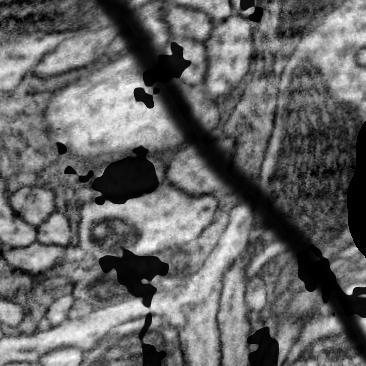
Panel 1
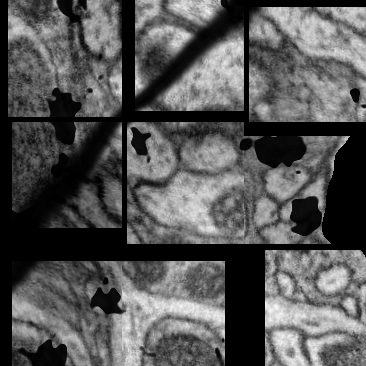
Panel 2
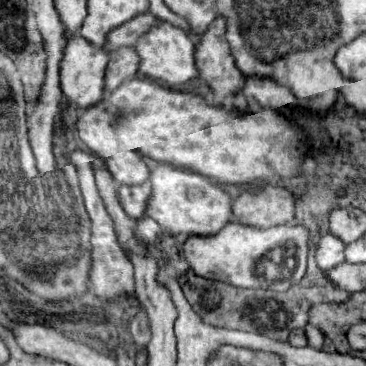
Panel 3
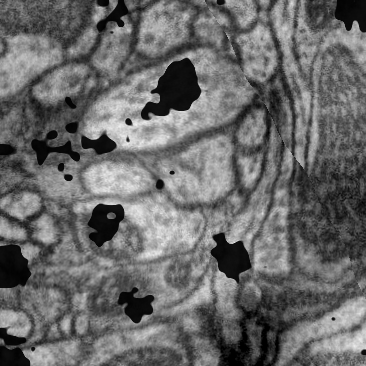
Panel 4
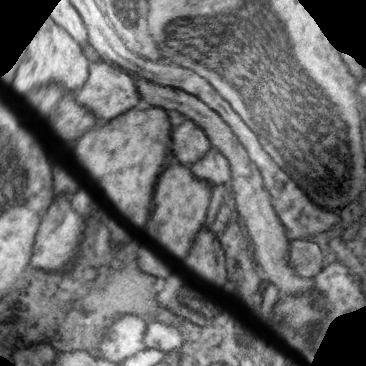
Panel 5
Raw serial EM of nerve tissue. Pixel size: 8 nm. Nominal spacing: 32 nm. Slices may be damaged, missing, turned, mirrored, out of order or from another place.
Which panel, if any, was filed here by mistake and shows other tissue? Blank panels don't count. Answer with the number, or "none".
none

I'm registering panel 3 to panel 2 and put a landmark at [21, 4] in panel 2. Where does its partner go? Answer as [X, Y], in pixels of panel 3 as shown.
[1, 40]

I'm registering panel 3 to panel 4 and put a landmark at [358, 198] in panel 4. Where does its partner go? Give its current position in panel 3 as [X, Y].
[30, 214]

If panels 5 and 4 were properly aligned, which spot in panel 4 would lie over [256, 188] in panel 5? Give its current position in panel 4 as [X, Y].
[254, 219]

